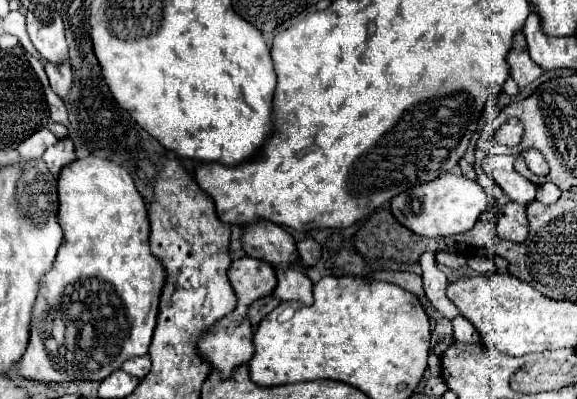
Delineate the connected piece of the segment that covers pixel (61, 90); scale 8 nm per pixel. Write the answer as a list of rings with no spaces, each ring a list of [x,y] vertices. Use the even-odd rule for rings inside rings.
[[[46,63],[46,75],[50,79],[50,85],[52,85],[52,91],[60,97],[60,99],[66,99],[68,97],[68,91],[70,91],[70,85],[72,85],[72,71],[70,71],[70,65],[48,65]]]

